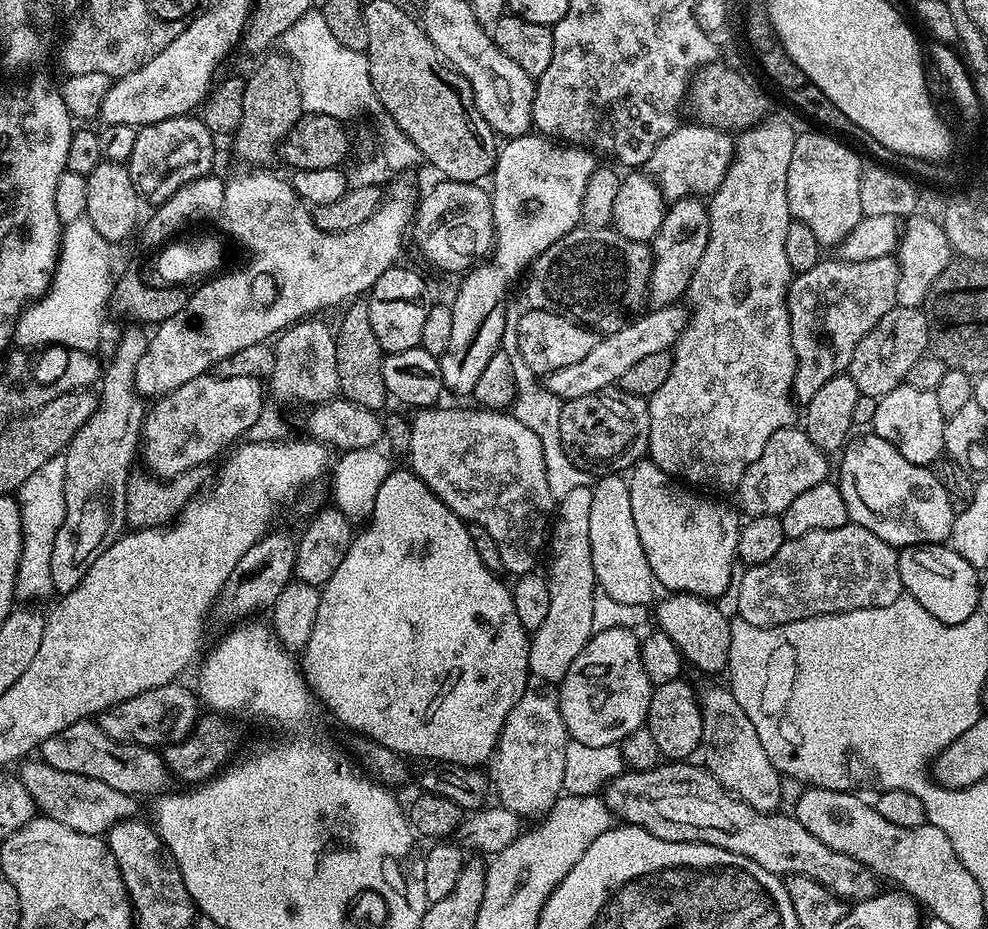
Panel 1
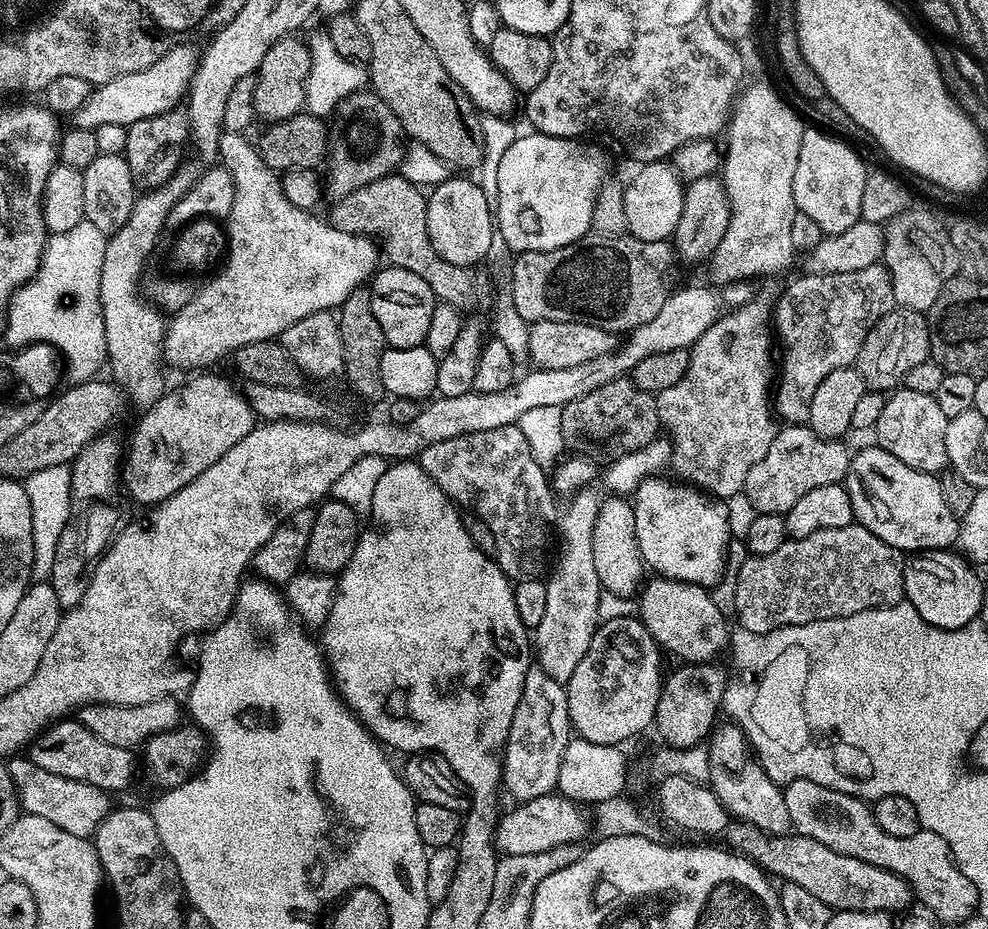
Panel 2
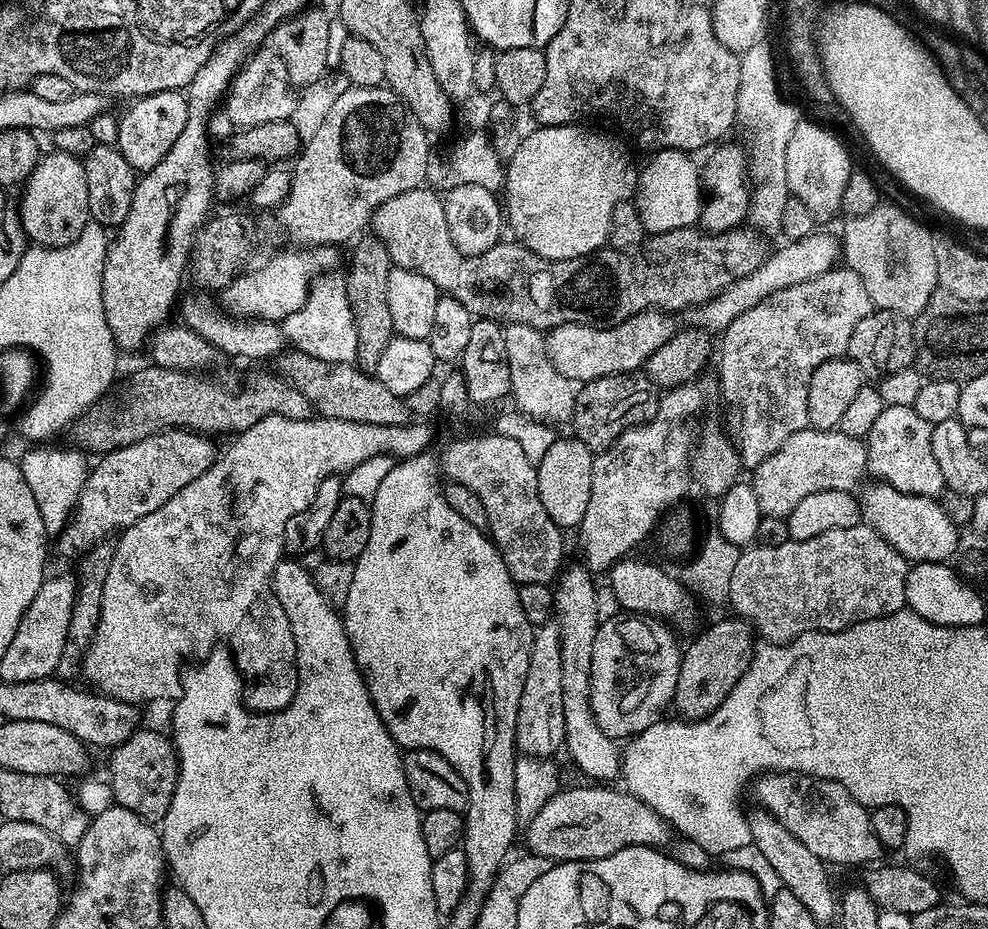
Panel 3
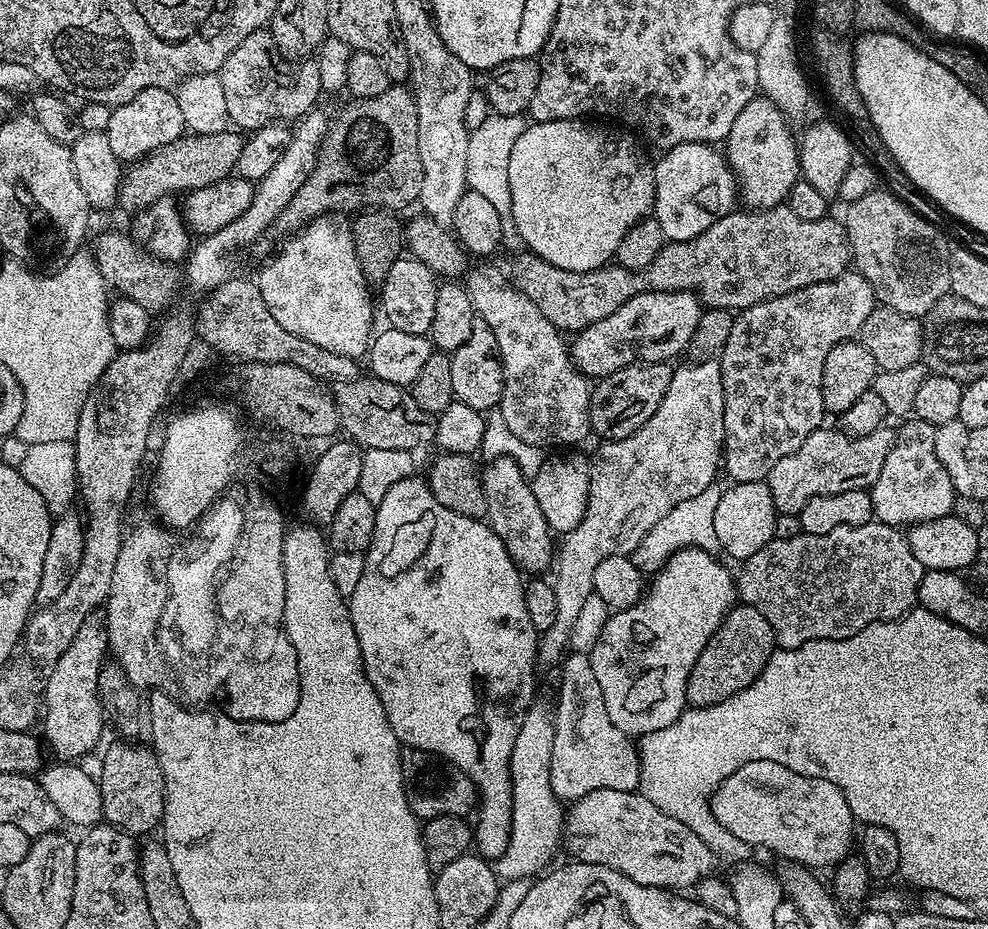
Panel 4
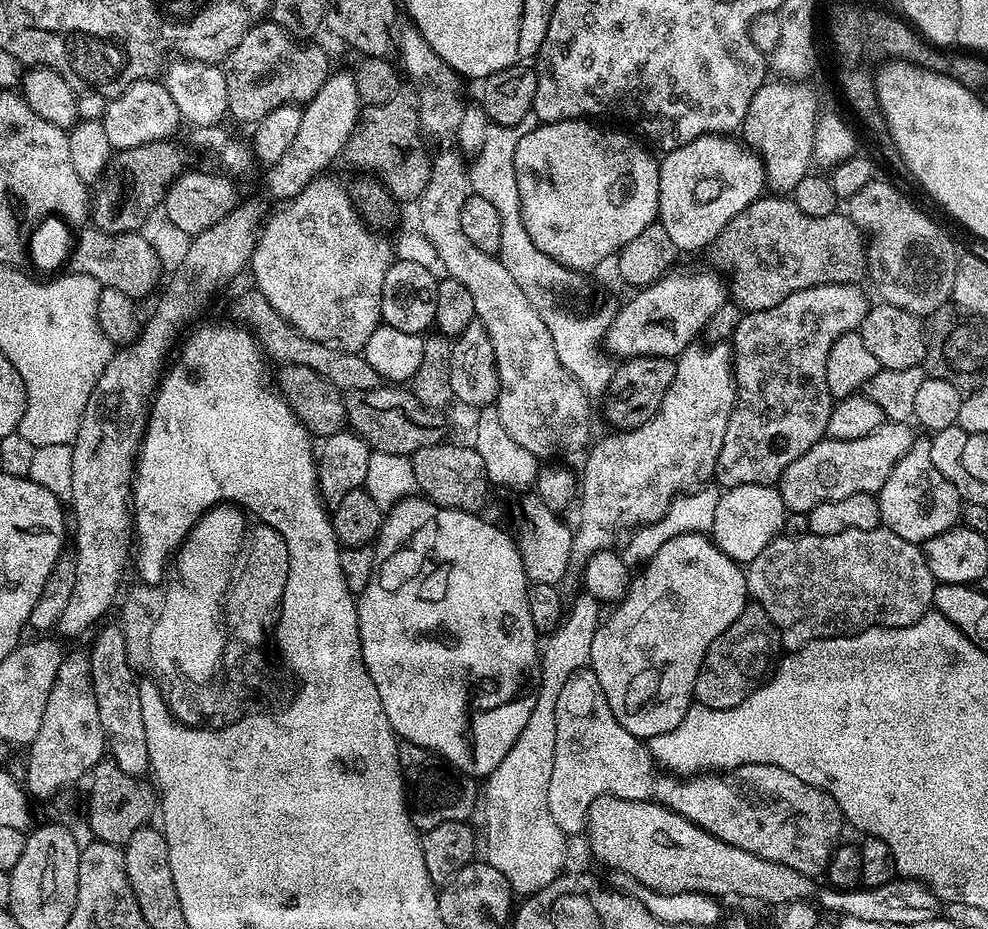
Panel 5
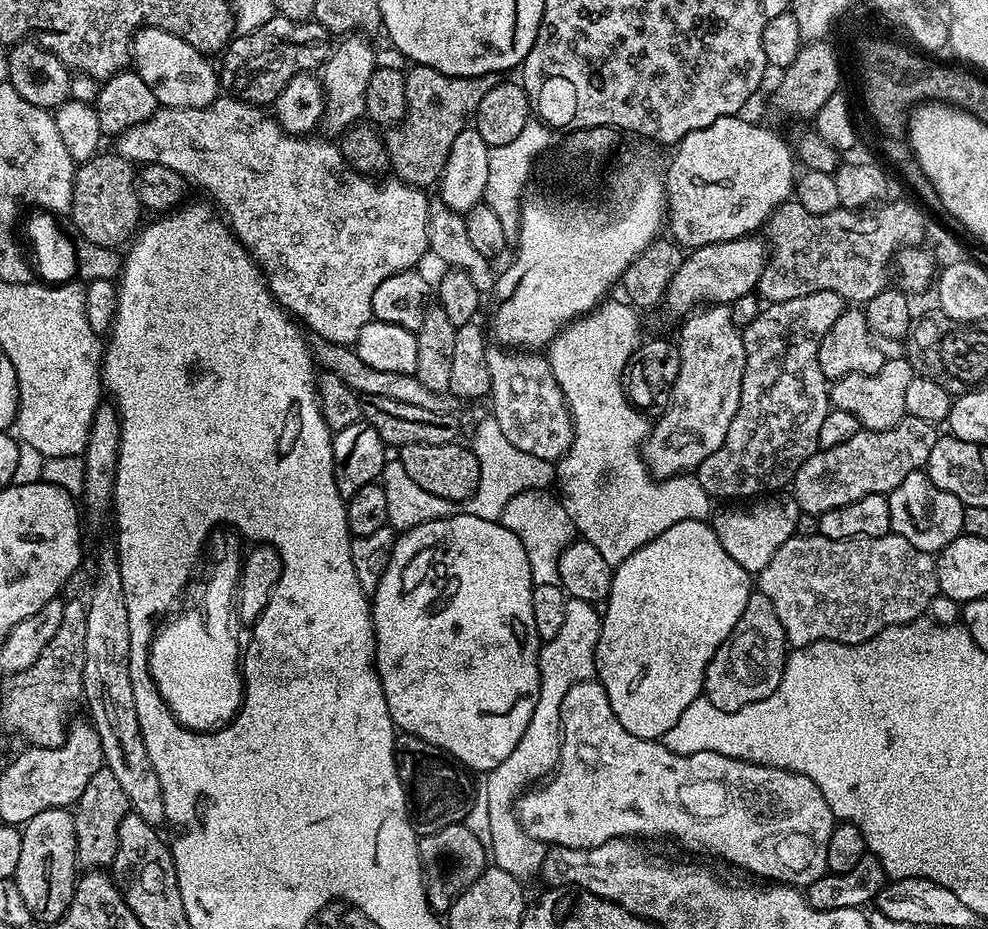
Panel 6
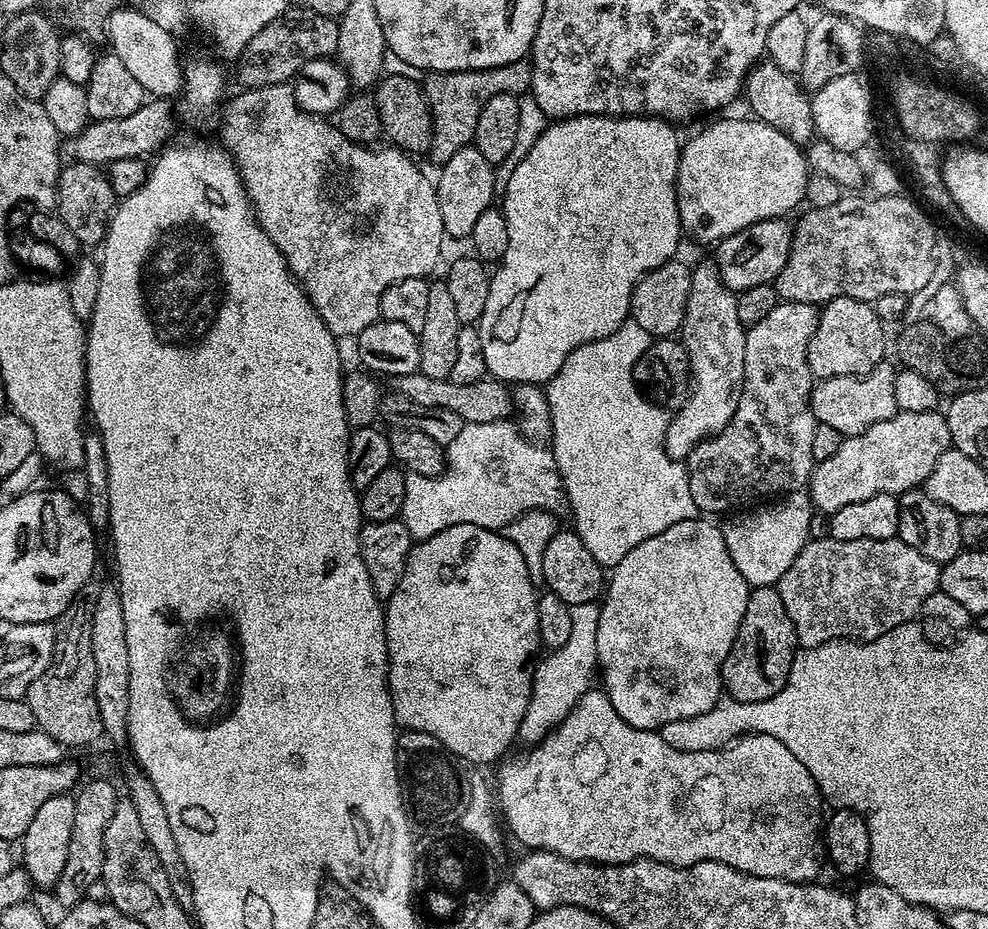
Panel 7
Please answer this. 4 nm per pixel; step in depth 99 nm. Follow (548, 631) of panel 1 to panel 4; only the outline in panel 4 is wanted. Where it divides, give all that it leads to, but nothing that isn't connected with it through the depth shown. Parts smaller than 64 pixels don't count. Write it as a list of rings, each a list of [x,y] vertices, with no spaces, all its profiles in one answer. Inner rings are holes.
[[[572,652],[565,655],[562,663],[559,665],[560,672],[560,693],[556,696],[556,708],[554,704],[554,754],[550,758],[550,782],[552,789],[556,795],[556,799],[561,802],[575,802],[583,798],[590,790],[626,790],[627,792],[635,792],[640,786],[640,753],[637,745],[623,732],[618,730],[618,726],[614,726],[612,719],[606,714],[606,702],[602,698],[602,686],[598,686],[598,678],[592,669],[591,659],[585,653]]]

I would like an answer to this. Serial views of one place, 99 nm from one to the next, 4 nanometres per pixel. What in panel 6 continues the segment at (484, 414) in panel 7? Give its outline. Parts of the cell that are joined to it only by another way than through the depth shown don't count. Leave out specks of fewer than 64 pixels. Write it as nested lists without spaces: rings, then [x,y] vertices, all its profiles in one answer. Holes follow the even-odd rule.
[[[319,338],[311,341],[313,357],[323,371],[338,374],[346,386],[350,386],[361,397],[381,396],[391,398],[394,402],[410,402],[410,406],[422,406],[422,410],[438,410],[439,412],[455,413],[458,400],[448,392],[435,392],[422,386],[414,374],[393,374],[390,370],[374,370],[374,366],[366,366],[362,358],[358,358],[355,347],[346,344],[335,344]]]

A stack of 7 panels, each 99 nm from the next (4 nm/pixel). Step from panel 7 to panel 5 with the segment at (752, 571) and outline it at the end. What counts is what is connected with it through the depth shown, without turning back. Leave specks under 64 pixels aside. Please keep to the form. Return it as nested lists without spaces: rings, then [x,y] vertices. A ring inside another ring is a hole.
[[[739,484],[725,488],[714,509],[714,526],[710,533],[713,540],[728,557],[741,566],[747,566],[770,542],[784,531],[784,517],[789,510],[782,502],[779,487],[771,484]]]

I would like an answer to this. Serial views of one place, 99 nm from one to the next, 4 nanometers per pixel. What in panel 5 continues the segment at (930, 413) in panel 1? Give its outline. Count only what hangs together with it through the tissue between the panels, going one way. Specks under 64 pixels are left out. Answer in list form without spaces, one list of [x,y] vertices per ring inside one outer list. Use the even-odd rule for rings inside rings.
[[[917,439],[898,466],[890,470],[890,478],[886,478],[880,487],[878,499],[881,525],[911,544],[923,545],[925,540],[957,527],[962,516],[958,490],[949,480],[942,478],[938,466],[930,462],[930,443],[927,439]]]

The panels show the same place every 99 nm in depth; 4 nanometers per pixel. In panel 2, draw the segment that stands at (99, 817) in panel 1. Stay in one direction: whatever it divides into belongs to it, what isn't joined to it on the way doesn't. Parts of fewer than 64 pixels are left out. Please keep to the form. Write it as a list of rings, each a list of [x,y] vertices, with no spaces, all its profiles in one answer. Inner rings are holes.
[[[30,758],[7,761],[8,773],[16,787],[16,799],[20,807],[29,816],[46,818],[46,822],[54,822],[54,826],[62,826],[66,834],[92,838],[96,835],[96,828],[107,818],[110,811],[109,793],[98,786],[90,786],[86,782],[58,778],[58,774],[50,774],[50,770],[42,770]]]

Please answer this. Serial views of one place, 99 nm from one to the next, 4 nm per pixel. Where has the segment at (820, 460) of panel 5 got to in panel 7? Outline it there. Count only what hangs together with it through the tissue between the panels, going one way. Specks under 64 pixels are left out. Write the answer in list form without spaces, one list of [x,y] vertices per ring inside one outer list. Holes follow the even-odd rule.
[[[897,411],[886,422],[874,422],[862,434],[843,437],[838,450],[813,467],[806,491],[812,498],[813,509],[825,514],[883,492],[898,498],[903,492],[919,489],[930,478],[930,470],[934,470],[938,458],[951,447],[950,426],[943,411]]]

